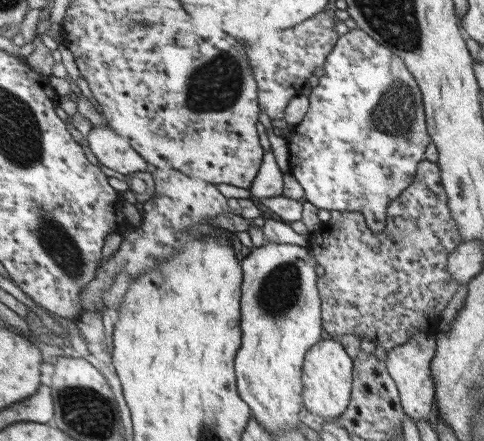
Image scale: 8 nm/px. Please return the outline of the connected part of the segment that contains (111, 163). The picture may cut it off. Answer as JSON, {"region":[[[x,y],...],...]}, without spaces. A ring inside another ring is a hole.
{"region":[[[106,124],[92,127],[85,139],[85,144],[91,155],[98,160],[98,164],[125,176],[142,172],[148,166],[145,158],[133,149],[129,141]]]}

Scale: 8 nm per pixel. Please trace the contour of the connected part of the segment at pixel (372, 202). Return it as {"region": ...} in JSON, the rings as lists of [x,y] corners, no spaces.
{"region":[[[358,28],[349,30],[346,34],[340,35],[338,48],[330,51],[330,60],[326,60],[319,73],[319,82],[312,89],[309,96],[309,109],[300,124],[294,126],[287,138],[288,150],[290,151],[290,173],[304,188],[304,200],[311,202],[322,210],[340,212],[361,212],[368,222],[369,228],[375,233],[382,233],[387,221],[387,208],[393,200],[398,200],[406,188],[413,184],[414,176],[418,171],[418,164],[425,160],[424,153],[431,144],[428,125],[425,120],[424,96],[420,86],[416,86],[416,79],[413,77],[405,64],[405,61],[395,54],[387,45],[382,45],[374,40],[369,33]]]}

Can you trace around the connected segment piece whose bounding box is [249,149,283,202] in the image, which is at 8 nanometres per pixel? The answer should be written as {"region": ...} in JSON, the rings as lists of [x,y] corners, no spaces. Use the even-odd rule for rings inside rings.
{"region":[[[272,149],[266,152],[257,179],[249,189],[252,193],[251,200],[259,200],[278,197],[283,194],[283,173],[280,171]]]}

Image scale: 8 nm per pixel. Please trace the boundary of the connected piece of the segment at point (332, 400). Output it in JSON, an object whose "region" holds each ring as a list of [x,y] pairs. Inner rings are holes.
{"region":[[[319,340],[318,348],[310,352],[310,364],[306,364],[306,400],[310,400],[310,412],[322,418],[337,418],[350,404],[352,390],[352,358],[346,354],[338,340]]]}

